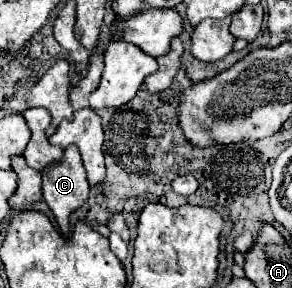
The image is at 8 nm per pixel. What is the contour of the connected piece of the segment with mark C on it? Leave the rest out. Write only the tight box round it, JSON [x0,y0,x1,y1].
[43,146,89,234]

